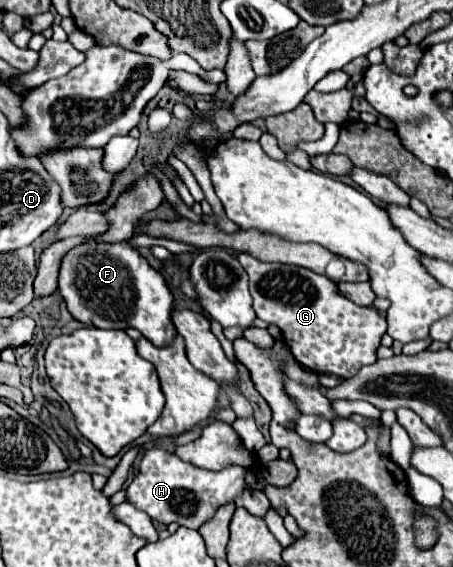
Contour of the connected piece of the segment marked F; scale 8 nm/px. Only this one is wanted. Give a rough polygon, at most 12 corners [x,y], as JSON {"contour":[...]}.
{"contour":[[126,243],[62,261],[74,319],[170,345],[174,295]]}

